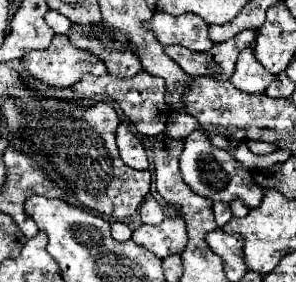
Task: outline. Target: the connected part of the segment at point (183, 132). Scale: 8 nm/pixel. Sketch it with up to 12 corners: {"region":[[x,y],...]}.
{"region":[[170,114],[164,134],[184,140],[198,128],[190,114]]}

